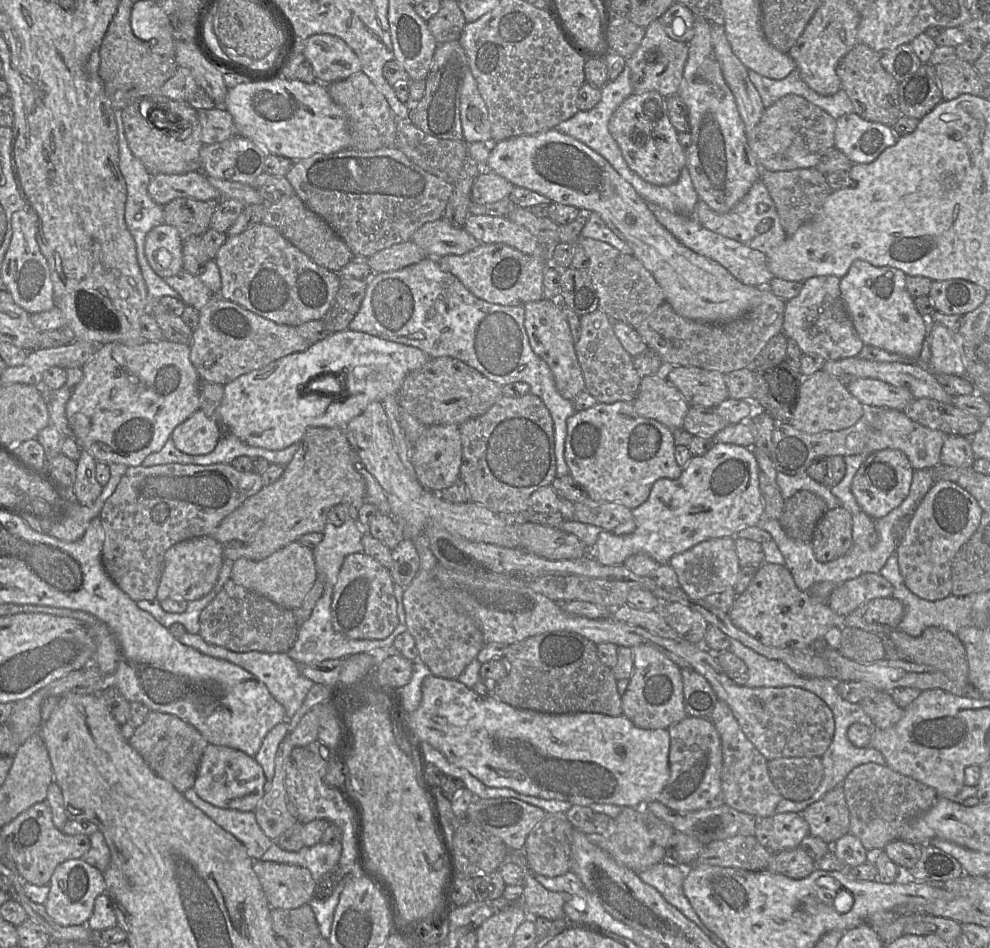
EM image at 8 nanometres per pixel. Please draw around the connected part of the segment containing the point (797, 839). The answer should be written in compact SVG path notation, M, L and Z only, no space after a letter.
M784 812L758 819L754 836L762 846L778 853L799 847L809 834L809 825L801 813Z

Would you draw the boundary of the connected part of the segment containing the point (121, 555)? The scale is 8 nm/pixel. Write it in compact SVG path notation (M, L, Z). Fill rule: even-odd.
M167 463L128 467L99 515L103 528L101 560L106 573L135 603L156 599L165 552L178 542L211 535L229 514L263 487L260 474L239 472L231 464Z

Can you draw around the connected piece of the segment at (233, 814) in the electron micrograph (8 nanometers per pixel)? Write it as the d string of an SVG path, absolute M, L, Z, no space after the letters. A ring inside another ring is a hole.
M189 788L183 795L217 825L239 840L254 861L262 860L265 852L275 843L258 825L254 811L242 812L213 806L202 800L194 788Z

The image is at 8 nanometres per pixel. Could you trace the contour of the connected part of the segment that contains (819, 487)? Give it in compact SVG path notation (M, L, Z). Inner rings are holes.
M778 472L776 481L785 501L798 491L808 490L823 498L828 509L841 506L841 501L832 493L831 487L815 481L805 472L796 475Z

